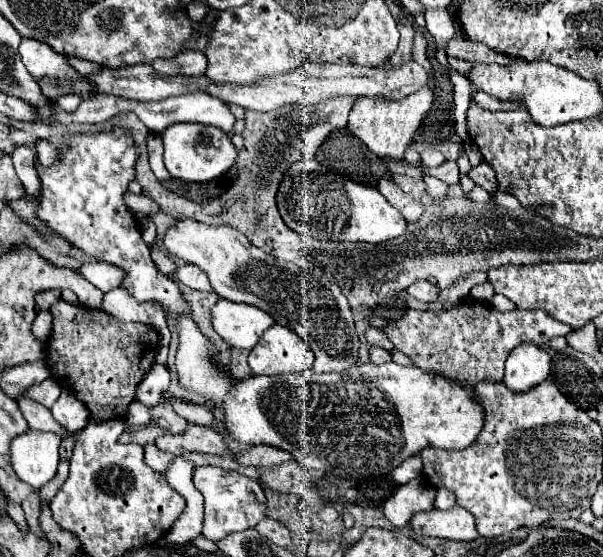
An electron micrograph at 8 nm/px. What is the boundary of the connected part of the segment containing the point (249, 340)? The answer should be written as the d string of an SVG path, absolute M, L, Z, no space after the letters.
M219 298L219 302L211 308L213 328L215 332L233 348L251 350L261 334L273 326L273 318L259 310L257 306L237 304Z

